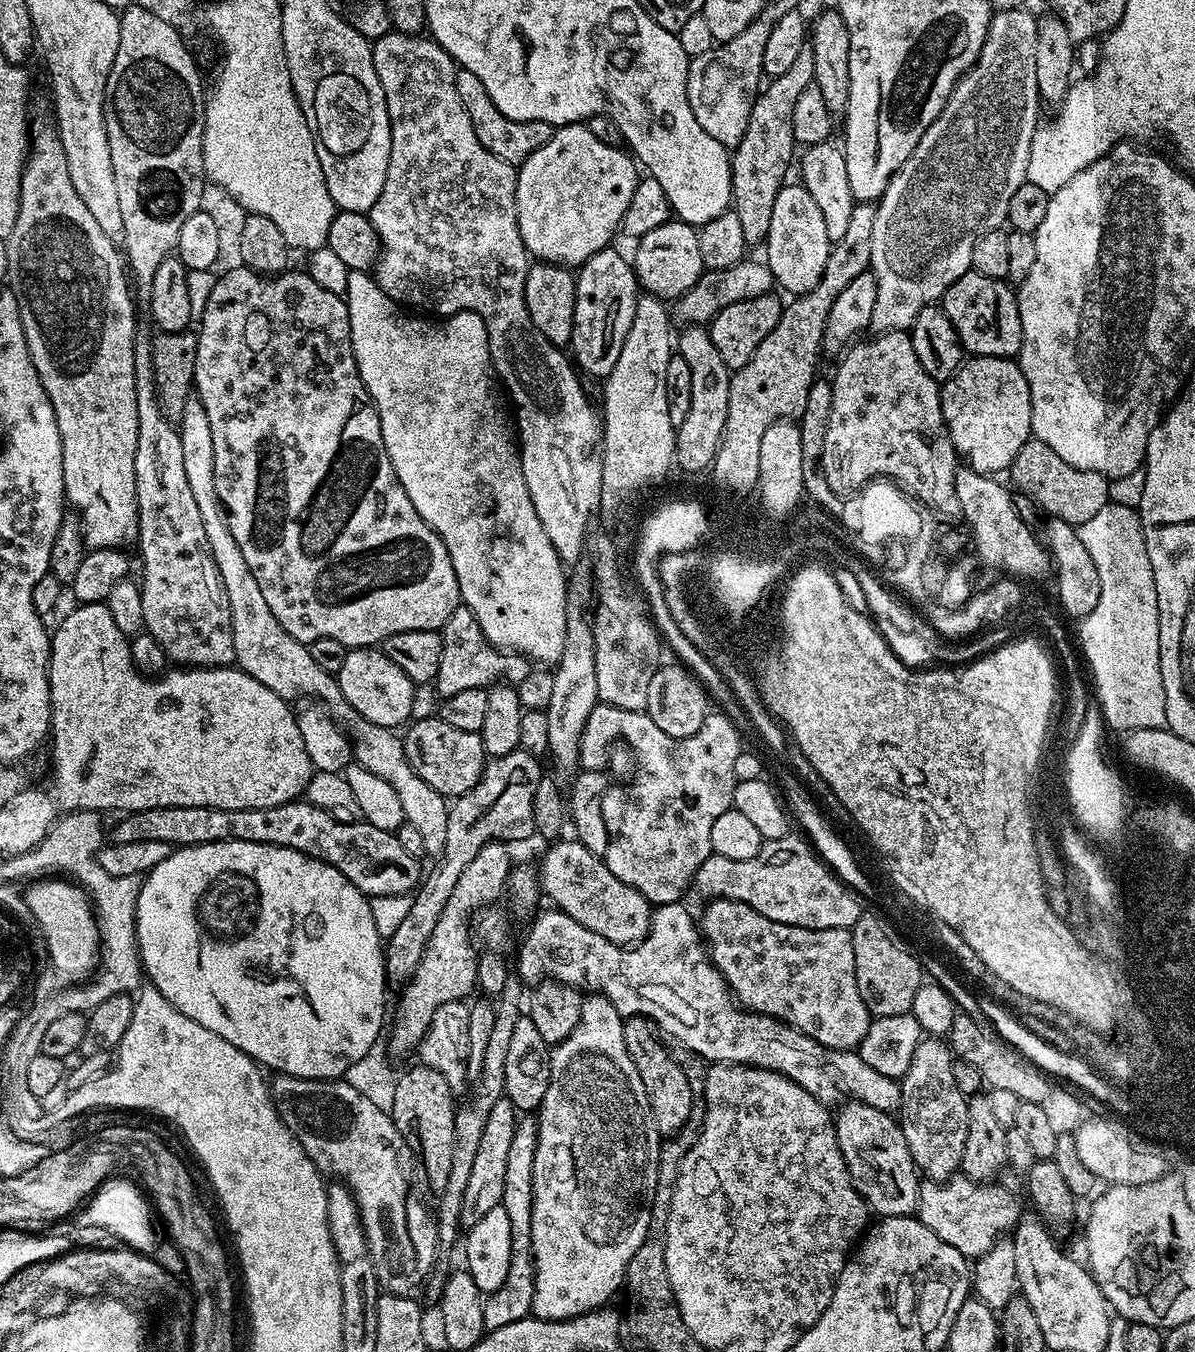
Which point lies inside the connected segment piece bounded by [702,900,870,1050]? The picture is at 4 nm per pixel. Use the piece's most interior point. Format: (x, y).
(803, 971)

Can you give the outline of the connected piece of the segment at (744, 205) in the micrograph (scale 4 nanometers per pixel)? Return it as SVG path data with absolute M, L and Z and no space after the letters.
M746 130L742 142L731 153L732 203L731 211L738 214L738 223L742 225L742 238L745 245L763 245L768 239L770 214L774 214L774 198L778 198L780 189L786 183L784 175L788 172L788 163L792 160L794 141L792 130Z

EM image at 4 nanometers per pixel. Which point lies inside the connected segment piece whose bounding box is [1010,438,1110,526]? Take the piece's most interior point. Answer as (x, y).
(1070, 495)

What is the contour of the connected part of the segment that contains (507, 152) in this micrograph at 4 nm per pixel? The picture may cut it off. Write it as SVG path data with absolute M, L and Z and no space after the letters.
M460 68L456 74L456 89L458 102L462 102L466 114L470 114L470 126L474 126L478 142L482 142L482 146L486 146L486 150L490 150L494 158L502 158L502 162L519 166L526 158L530 158L530 154L534 154L534 150L542 150L542 146L550 142L553 125L537 120L511 120L506 114L502 114L502 110L498 110L498 106L486 92L486 86L478 82L478 74L470 74L470 70Z

